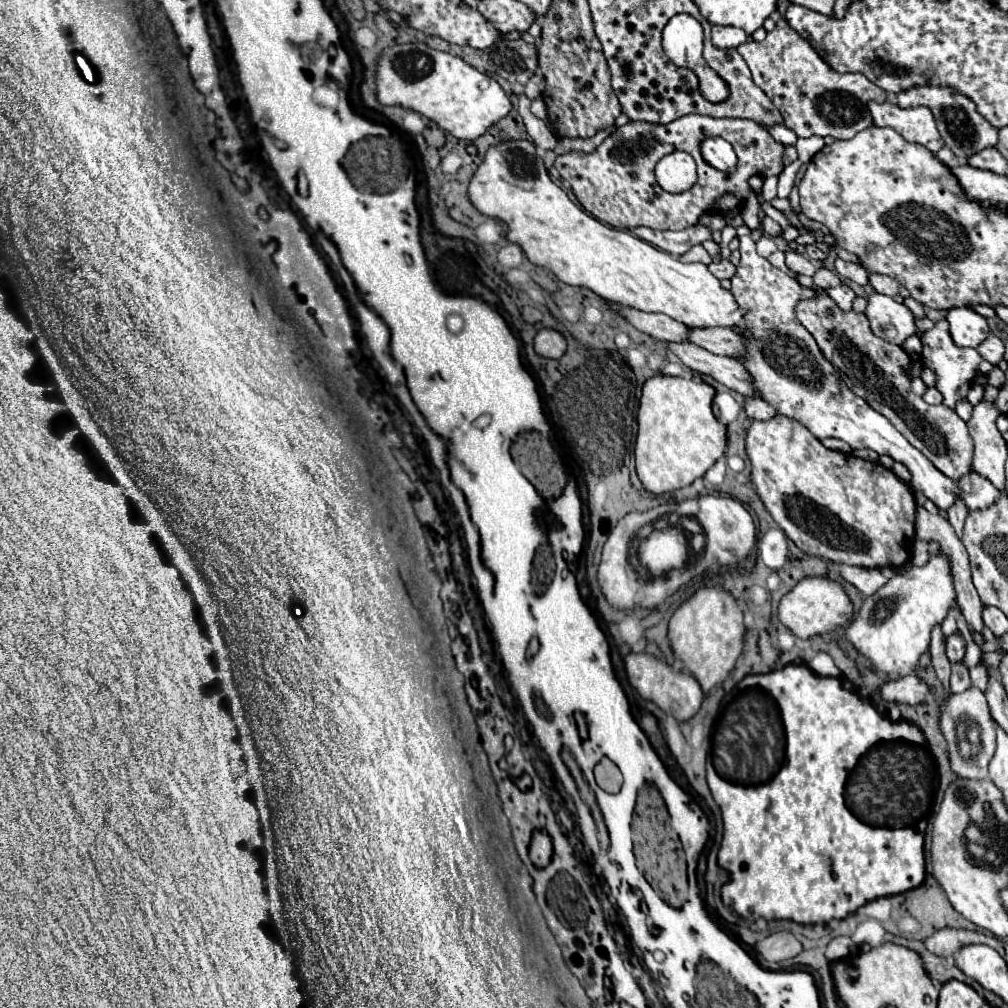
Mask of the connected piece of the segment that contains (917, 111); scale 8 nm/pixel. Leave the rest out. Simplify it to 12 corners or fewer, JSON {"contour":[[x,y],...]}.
{"contour":[[868,103],[876,127],[938,153],[944,139],[928,107]]}

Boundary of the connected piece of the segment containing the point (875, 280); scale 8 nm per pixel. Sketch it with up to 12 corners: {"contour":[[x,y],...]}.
{"contour":[[870,273],[870,285],[894,297],[898,283],[888,275]]}

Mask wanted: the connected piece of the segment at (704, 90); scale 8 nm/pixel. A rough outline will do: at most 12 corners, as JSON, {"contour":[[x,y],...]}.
{"contour":[[710,73],[698,79],[700,93],[712,103],[722,103],[730,95],[728,83]]}

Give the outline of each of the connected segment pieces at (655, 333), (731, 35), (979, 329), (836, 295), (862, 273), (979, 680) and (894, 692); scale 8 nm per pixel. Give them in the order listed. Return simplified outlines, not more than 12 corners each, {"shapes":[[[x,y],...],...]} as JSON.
{"shapes":[[[610,303],[638,331],[664,341],[686,343],[688,329],[662,313],[644,313]],[[712,27],[712,43],[732,49],[748,35],[738,27]],[[968,307],[946,321],[958,347],[976,349],[990,335],[986,319]],[[848,285],[826,291],[844,311],[852,309],[856,293]],[[836,259],[836,271],[858,285],[868,285],[862,265]],[[970,669],[970,679],[974,687],[986,689],[986,669]],[[916,675],[886,683],[886,701],[920,705],[930,687]]]}

